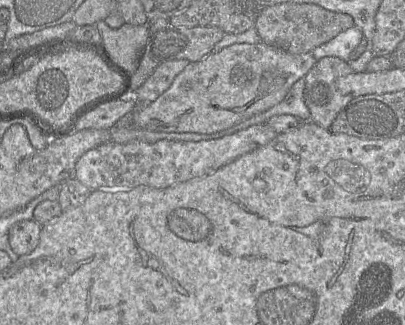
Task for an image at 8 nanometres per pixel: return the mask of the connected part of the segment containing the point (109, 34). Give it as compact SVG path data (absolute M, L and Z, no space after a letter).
M104 20L98 21L95 25L102 38L102 47L114 62L134 73L148 41L147 25L136 26L124 23L121 27L112 29L105 24Z

